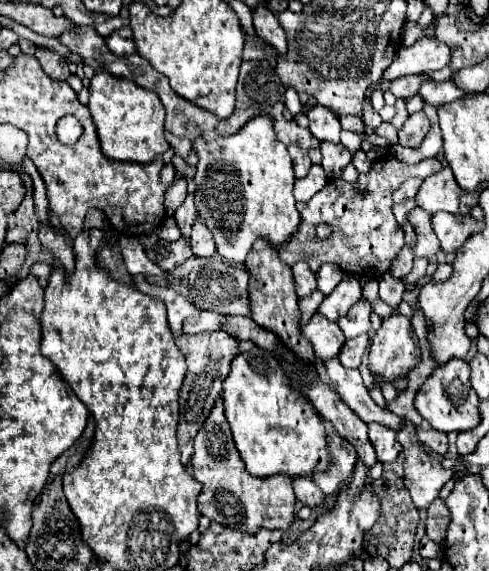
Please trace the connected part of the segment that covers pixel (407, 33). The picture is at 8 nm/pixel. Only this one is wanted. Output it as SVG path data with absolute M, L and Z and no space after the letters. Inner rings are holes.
M406 22L402 30L402 44L412 46L422 36L432 36L432 24L428 28L420 28L416 22Z

